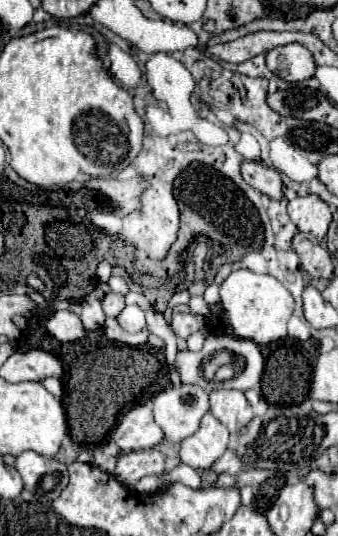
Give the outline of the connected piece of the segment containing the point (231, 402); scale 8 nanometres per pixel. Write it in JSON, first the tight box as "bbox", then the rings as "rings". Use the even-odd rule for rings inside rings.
{"bbox":[211,390,253,434],"rings":[[[215,390],[211,392],[211,414],[223,422],[231,434],[237,434],[243,424],[253,418],[251,404],[241,390]]]}

